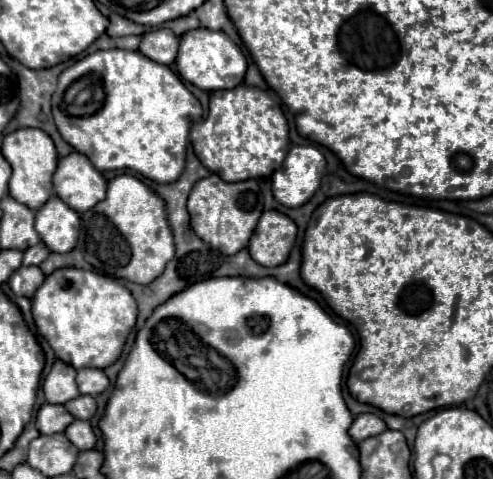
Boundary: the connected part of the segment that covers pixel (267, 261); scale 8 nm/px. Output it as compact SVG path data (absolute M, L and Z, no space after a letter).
M267 210L249 240L249 254L261 266L281 266L293 248L297 226L291 218L277 210Z

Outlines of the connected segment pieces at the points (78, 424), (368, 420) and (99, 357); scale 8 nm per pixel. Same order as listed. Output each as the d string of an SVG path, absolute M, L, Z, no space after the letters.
M75 420L73 424L67 426L65 430L65 436L79 448L79 450L91 450L95 446L95 434L91 430L91 424L89 422L83 422L83 420Z
M359 414L353 420L351 428L349 428L349 436L353 438L353 442L361 442L361 440L365 440L369 436L377 436L377 434L381 434L385 430L387 430L387 426L379 416L375 416L375 414Z
M61 268L45 278L33 296L33 320L37 332L49 342L55 356L79 368L107 368L123 350L137 322L137 302L117 280L79 268Z

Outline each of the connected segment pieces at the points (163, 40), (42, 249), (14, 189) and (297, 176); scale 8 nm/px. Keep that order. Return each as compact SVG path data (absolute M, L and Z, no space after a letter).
M159 28L141 36L139 52L153 62L171 64L177 56L177 48L179 48L179 38L169 28Z
M39 242L37 246L31 246L29 250L23 252L23 264L25 266L39 266L47 256L49 256L49 248L43 242Z
M19 128L3 138L1 154L13 168L13 174L9 178L9 196L29 206L31 210L39 210L53 194L51 178L57 168L57 150L49 134L39 128Z
M293 146L281 168L273 174L273 196L287 208L303 206L319 188L325 156L315 146Z

